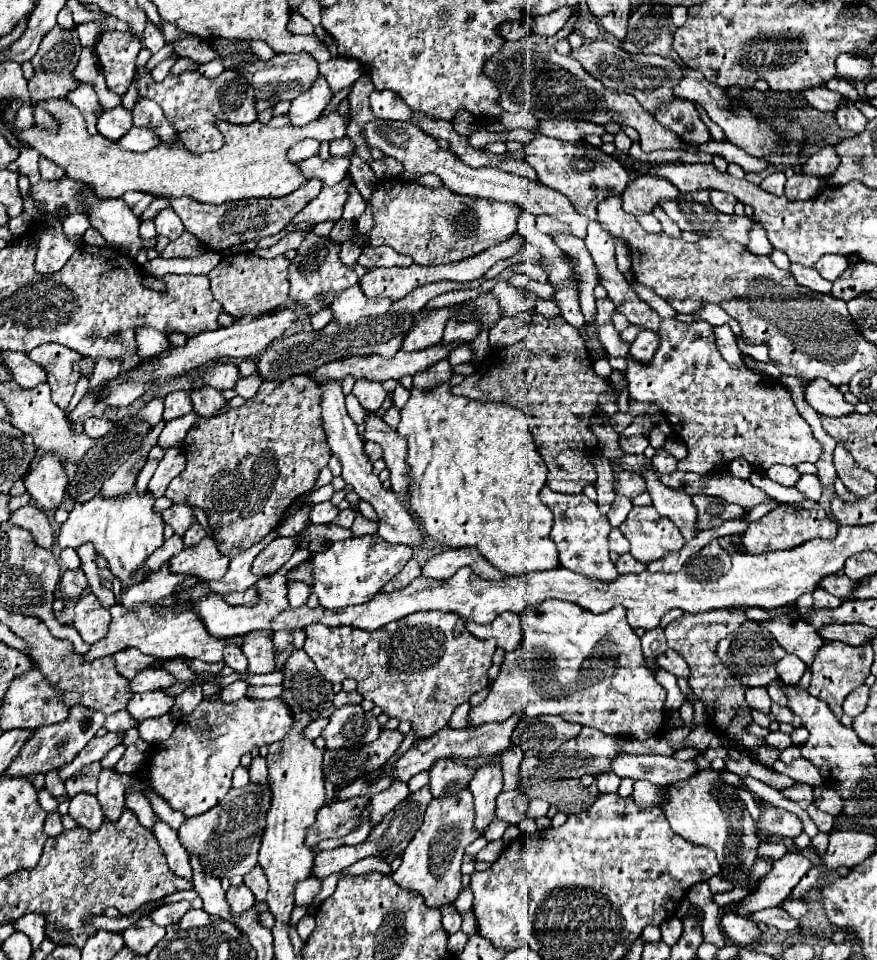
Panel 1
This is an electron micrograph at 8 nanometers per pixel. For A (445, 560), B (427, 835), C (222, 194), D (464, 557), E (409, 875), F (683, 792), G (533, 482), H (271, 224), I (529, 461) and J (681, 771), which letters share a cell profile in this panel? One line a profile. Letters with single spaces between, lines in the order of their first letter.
A D
B E
C
F
G I
H
J

